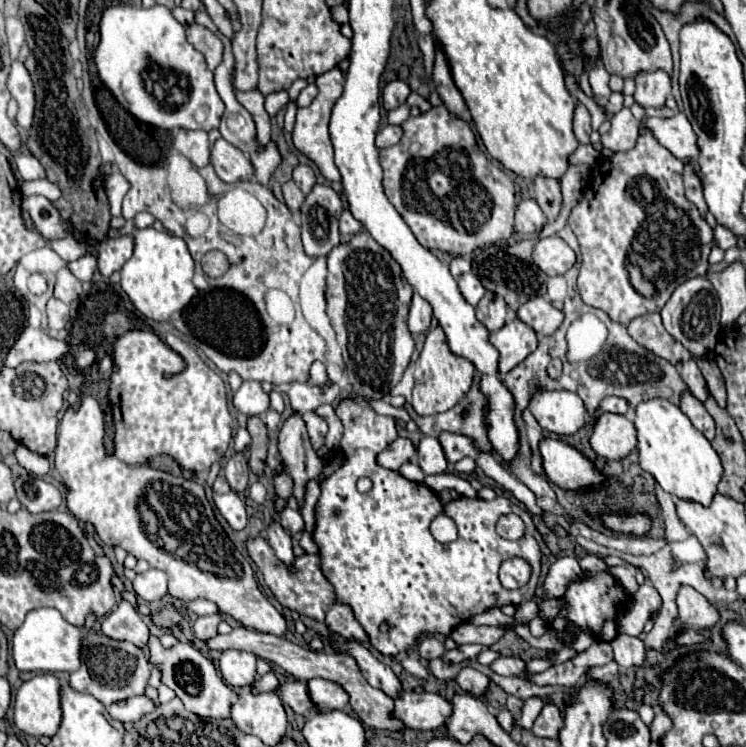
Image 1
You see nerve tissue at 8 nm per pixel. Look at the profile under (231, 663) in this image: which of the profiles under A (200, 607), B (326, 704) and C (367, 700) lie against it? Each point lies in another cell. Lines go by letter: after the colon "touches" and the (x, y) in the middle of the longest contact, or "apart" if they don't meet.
A: apart
B: apart
C: touches (241, 649)

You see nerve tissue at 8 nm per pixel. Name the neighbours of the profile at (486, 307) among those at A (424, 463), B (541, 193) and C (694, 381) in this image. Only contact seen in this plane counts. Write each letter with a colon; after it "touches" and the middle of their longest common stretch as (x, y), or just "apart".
A: apart
B: apart
C: apart

